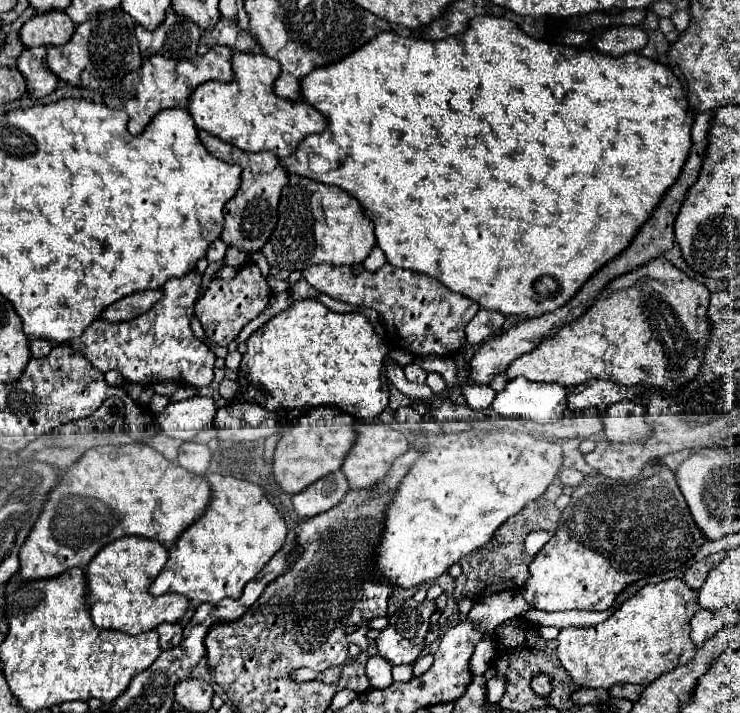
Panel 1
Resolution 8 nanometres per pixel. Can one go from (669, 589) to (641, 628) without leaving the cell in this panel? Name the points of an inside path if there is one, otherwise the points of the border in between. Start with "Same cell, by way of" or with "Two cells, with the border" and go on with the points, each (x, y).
Same cell, by way of (655, 631)

